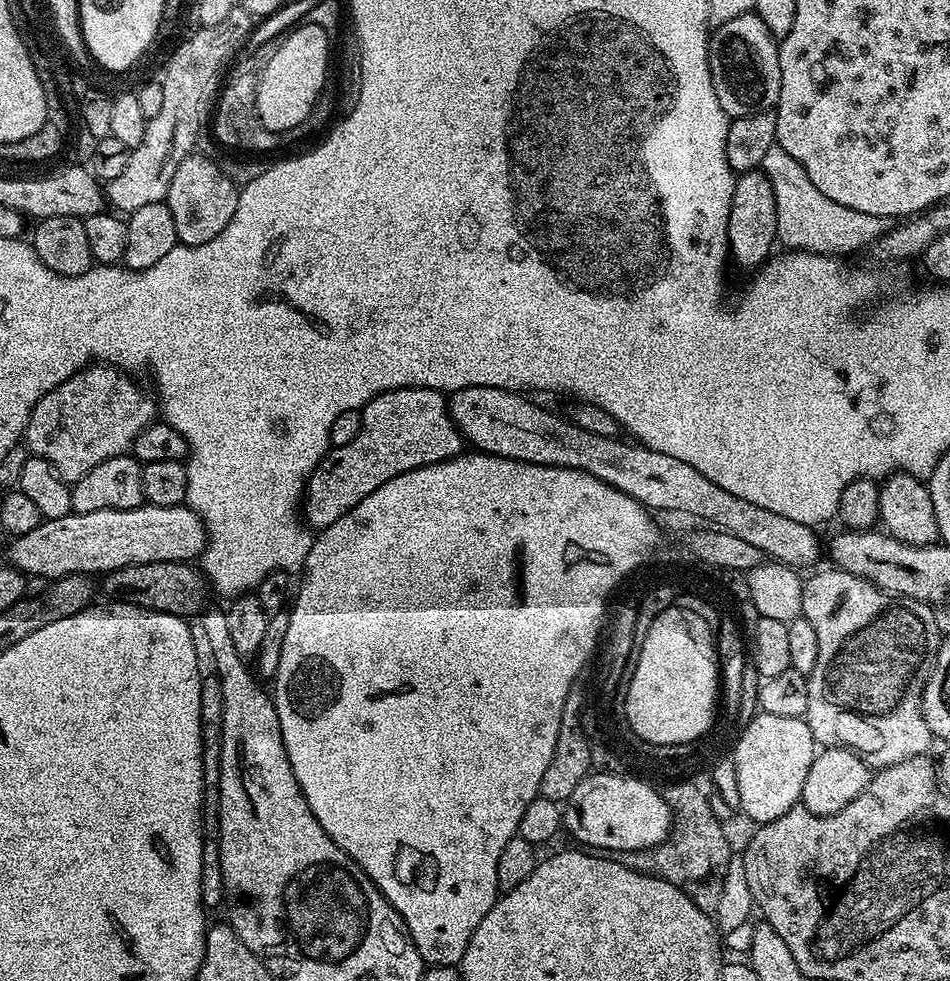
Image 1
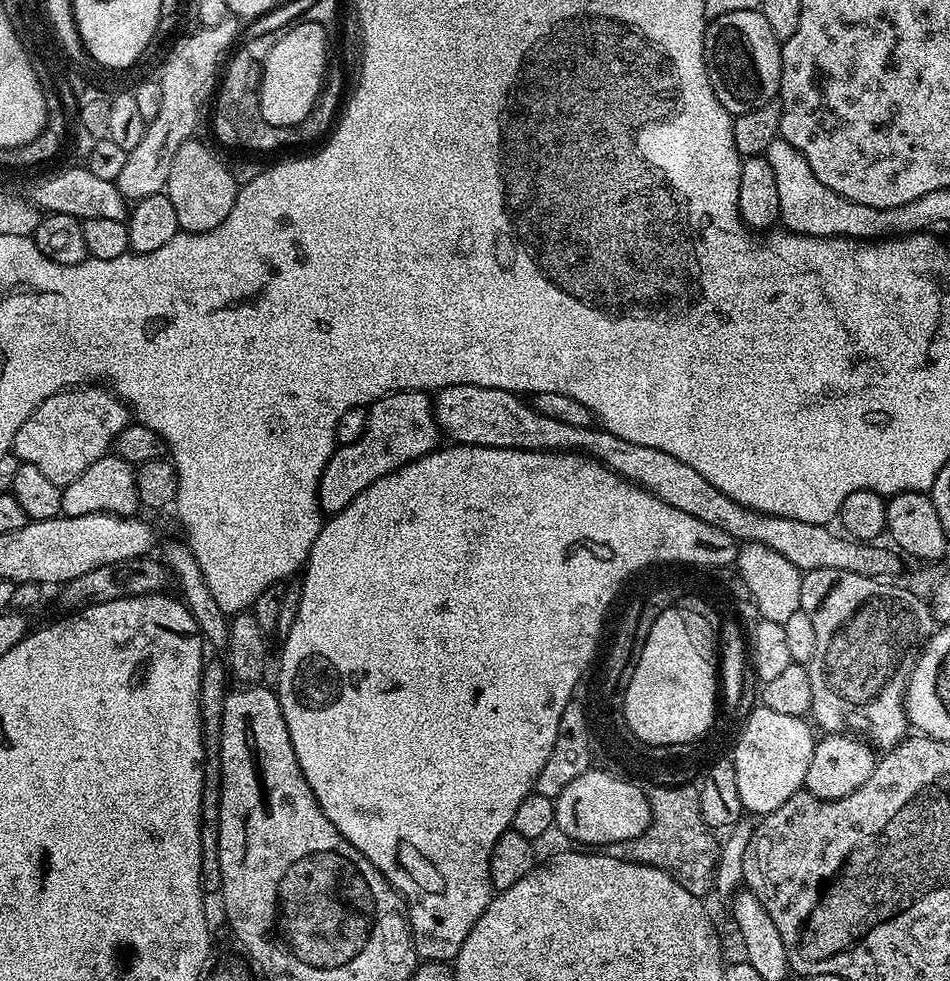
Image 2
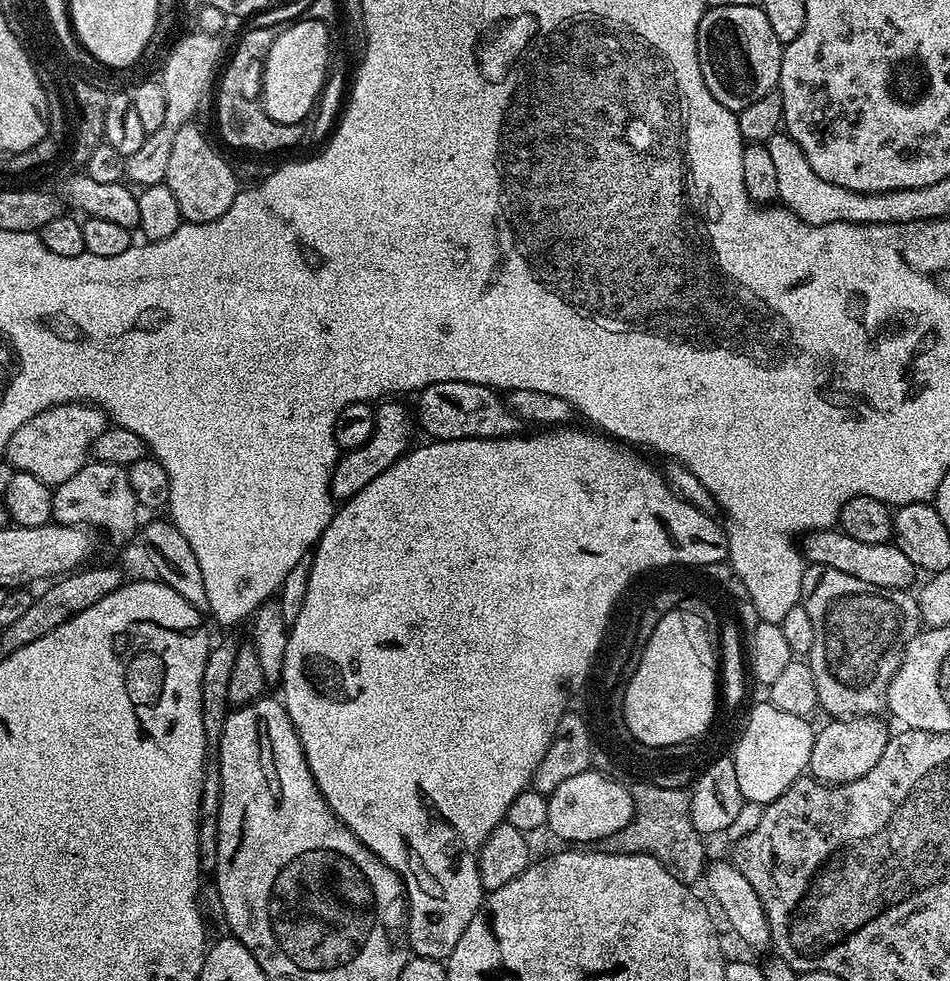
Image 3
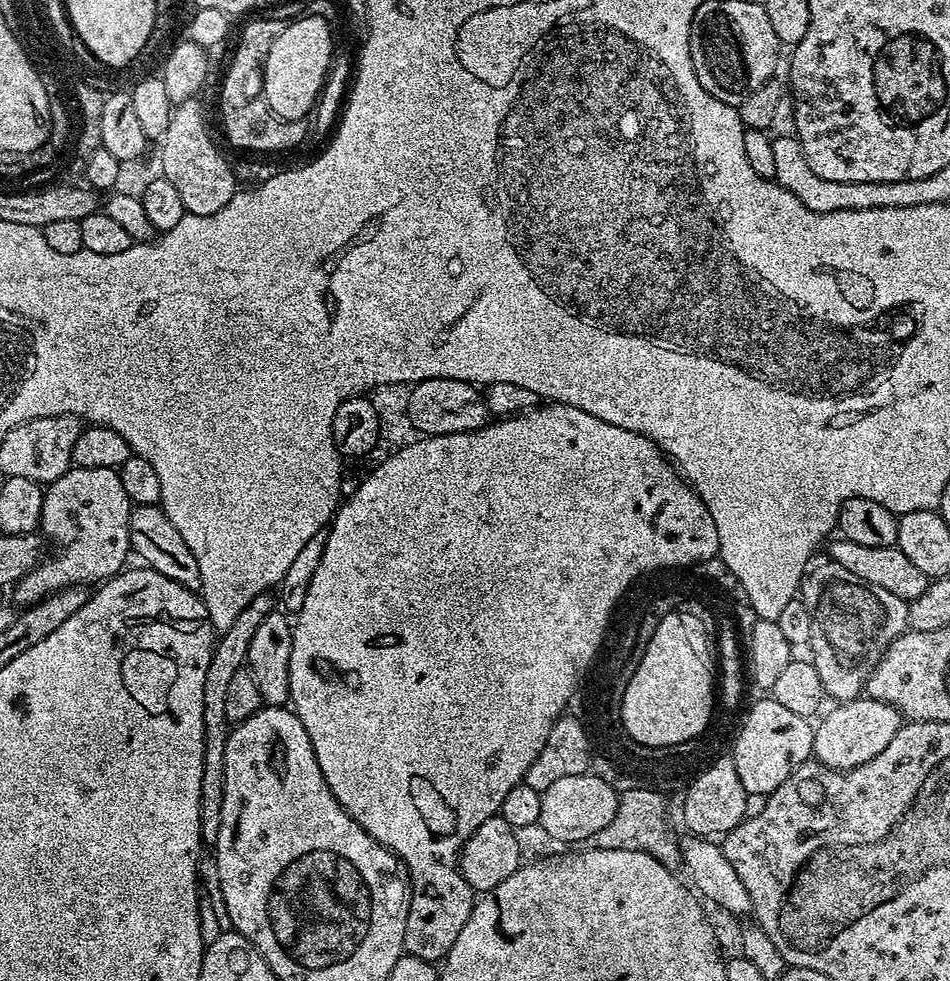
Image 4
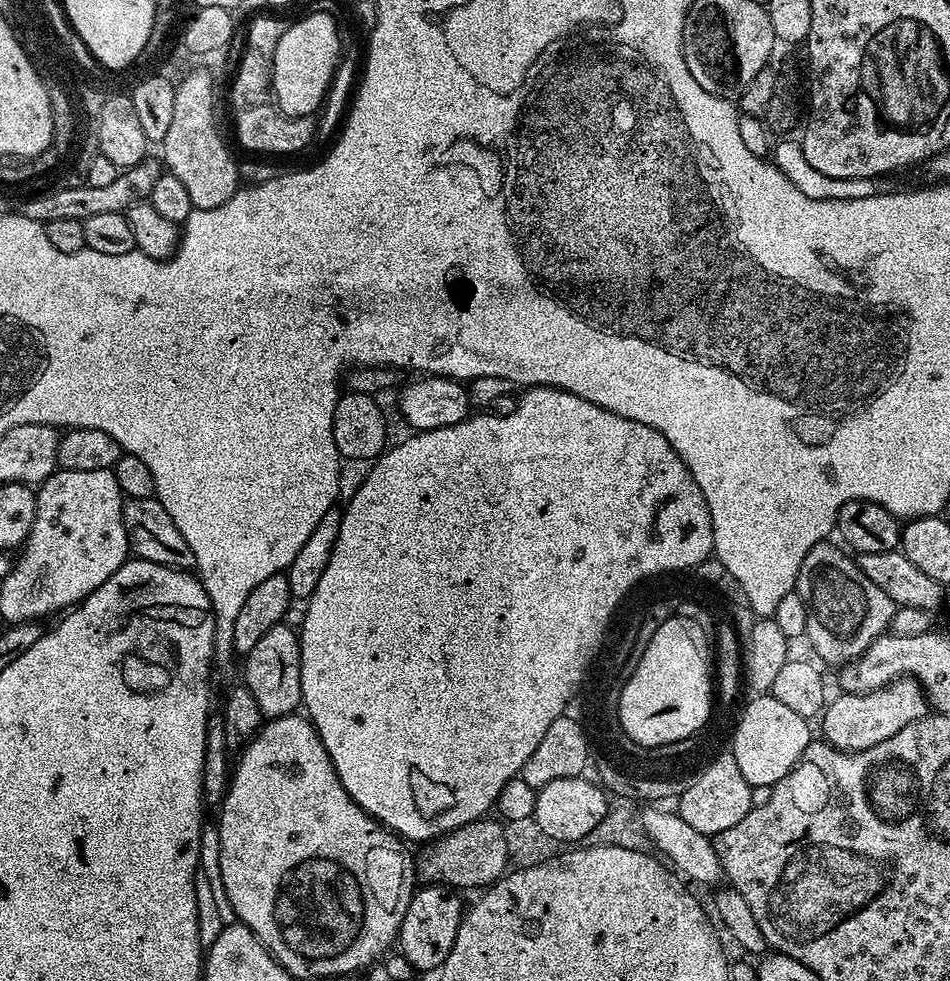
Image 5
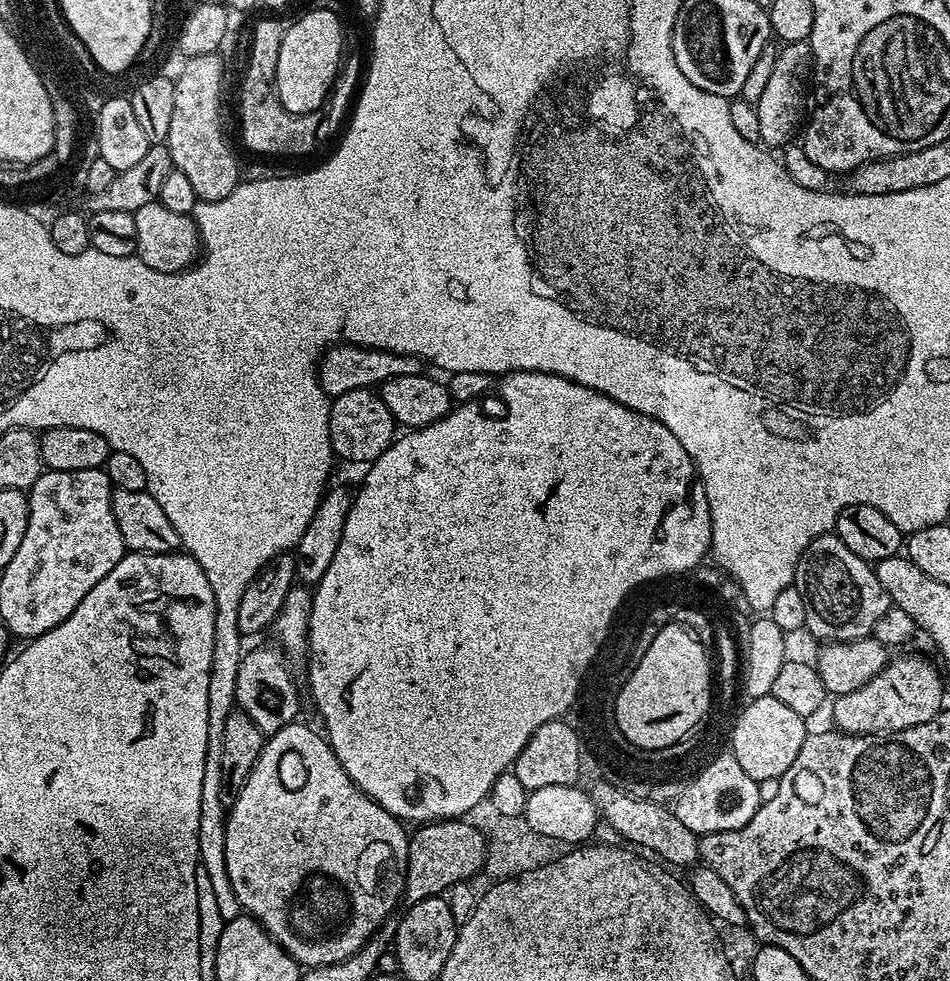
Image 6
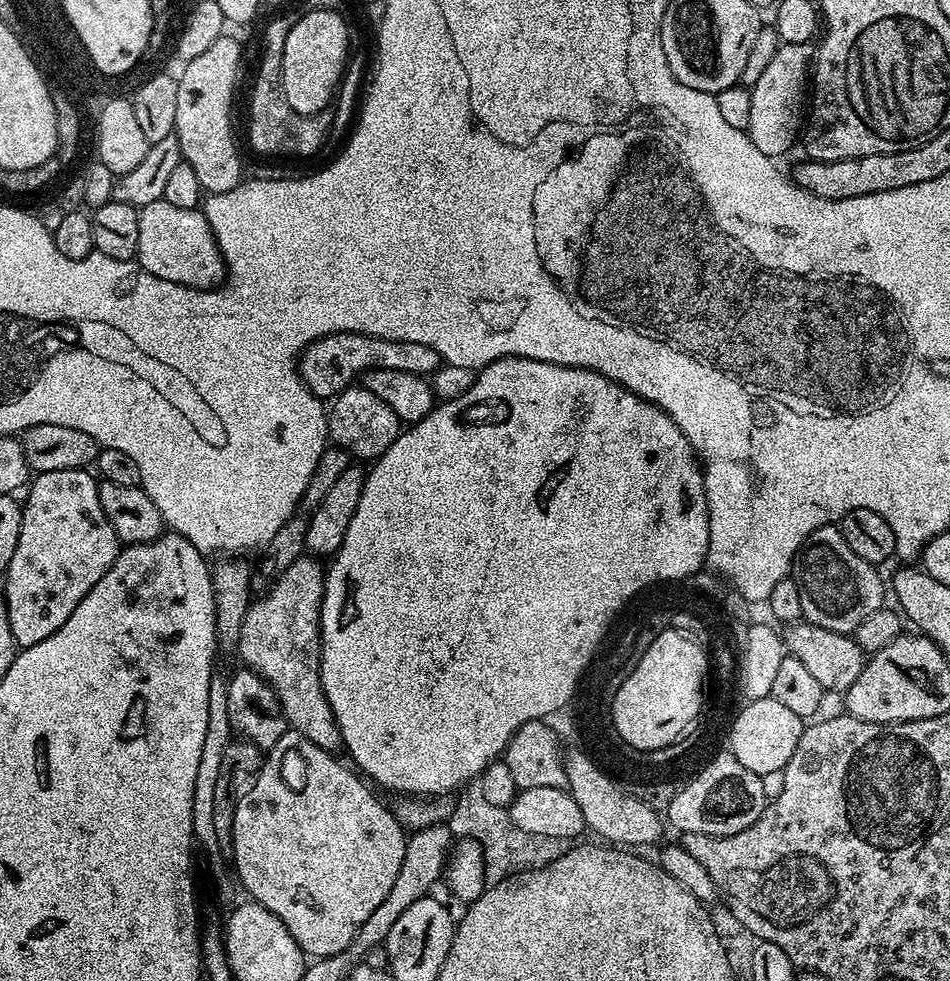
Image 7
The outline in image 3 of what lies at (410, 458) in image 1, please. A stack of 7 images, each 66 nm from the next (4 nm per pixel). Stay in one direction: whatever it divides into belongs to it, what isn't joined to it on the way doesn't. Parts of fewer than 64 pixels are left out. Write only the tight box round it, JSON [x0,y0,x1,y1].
[331,399,414,502]

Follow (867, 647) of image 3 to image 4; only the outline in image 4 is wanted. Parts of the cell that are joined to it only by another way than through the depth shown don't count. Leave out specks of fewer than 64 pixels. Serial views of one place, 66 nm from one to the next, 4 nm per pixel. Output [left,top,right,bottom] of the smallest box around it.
[798,554,909,702]

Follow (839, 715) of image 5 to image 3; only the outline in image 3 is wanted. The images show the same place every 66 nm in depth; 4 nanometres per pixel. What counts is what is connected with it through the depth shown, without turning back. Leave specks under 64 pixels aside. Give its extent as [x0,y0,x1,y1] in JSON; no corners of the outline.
[808,716,890,784]

